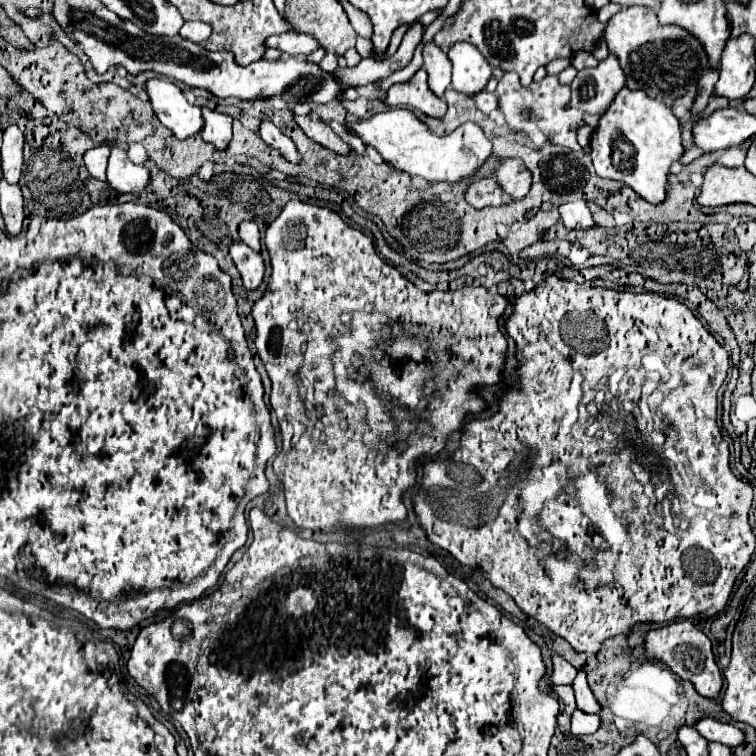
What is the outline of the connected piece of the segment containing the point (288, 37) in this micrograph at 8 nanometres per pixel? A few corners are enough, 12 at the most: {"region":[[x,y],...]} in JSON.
{"region":[[288,31],[268,37],[266,47],[296,57],[318,47],[310,35]]}

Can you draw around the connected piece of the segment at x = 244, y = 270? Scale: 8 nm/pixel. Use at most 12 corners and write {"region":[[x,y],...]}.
{"region":[[232,243],[244,287],[254,291],[264,281],[264,259],[248,245]]}

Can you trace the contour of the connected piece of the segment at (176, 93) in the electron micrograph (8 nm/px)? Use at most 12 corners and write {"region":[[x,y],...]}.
{"region":[[146,83],[158,119],[182,141],[202,133],[202,109],[178,85]]}

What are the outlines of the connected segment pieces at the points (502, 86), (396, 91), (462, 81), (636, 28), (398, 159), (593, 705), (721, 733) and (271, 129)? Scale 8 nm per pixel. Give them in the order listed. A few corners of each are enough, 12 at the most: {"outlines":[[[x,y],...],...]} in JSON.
{"outlines":[[[556,75],[522,87],[498,83],[500,109],[518,133],[540,129],[554,145],[582,149],[566,109],[570,87]],[[424,69],[390,87],[388,107],[444,117],[446,101],[430,91]],[[468,43],[450,47],[452,89],[484,91],[492,67]],[[624,7],[604,41],[626,87],[676,99],[708,71],[700,41]],[[388,109],[352,135],[428,183],[460,183],[492,155],[472,121],[436,137]],[[586,673],[574,679],[578,709],[600,713],[602,705],[594,697]],[[706,717],[696,729],[726,747],[744,745],[744,733],[730,723]],[[262,121],[260,137],[290,163],[302,163],[294,141]]]}

